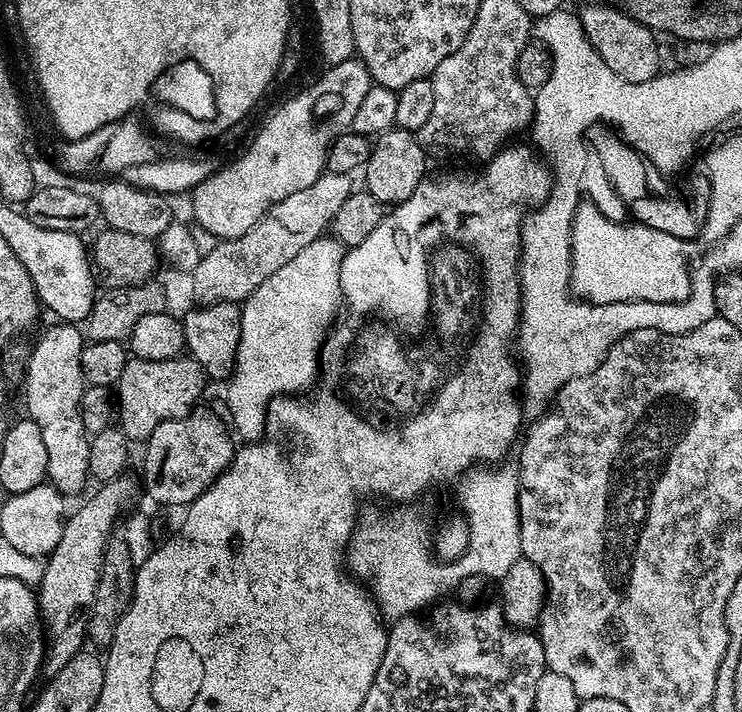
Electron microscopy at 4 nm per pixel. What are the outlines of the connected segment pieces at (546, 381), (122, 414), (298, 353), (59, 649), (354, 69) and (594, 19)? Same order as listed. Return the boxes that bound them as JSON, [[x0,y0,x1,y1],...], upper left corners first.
[[515,210,716,418],[118,354,206,442],[226,235,345,442],[38,474,142,673],[191,58,372,241],[579,4,662,82]]

